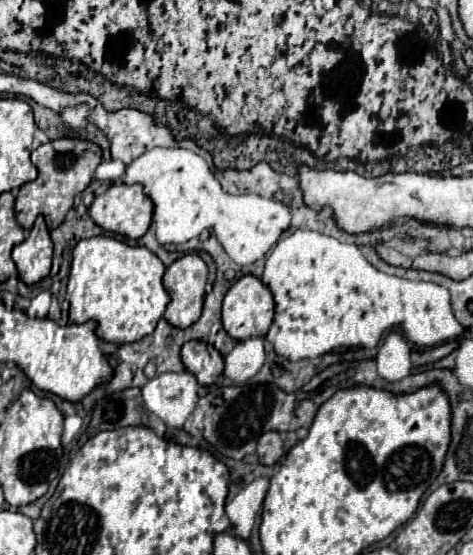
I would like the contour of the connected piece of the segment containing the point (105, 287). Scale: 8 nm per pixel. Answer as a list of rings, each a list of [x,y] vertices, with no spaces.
[[[111,236],[79,240],[73,248],[69,274],[69,318],[71,322],[97,322],[95,334],[113,344],[137,342],[151,334],[163,316],[169,294],[163,288],[163,262],[143,246],[129,246]]]

